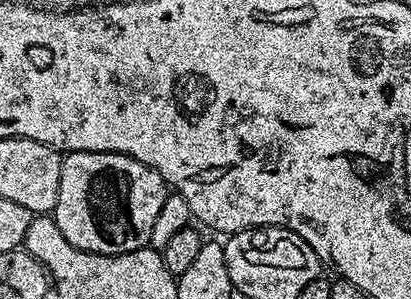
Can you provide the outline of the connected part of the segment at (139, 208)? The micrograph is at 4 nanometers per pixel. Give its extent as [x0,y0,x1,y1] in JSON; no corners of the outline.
[53,152,169,254]

